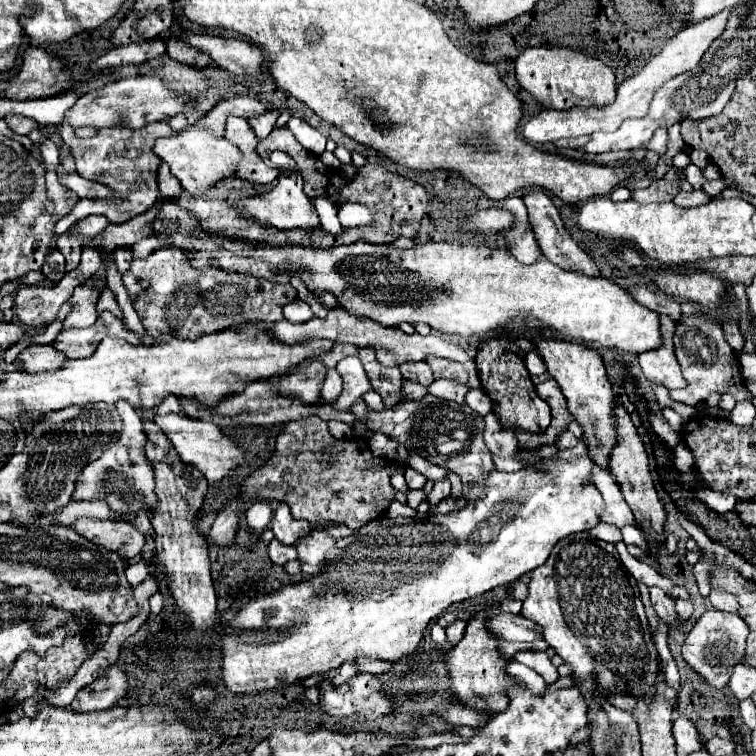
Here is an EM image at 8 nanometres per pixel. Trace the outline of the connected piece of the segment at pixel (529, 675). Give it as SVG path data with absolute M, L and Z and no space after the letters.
M511 660L506 668L506 672L510 676L523 681L533 694L542 695L545 692L546 683L543 678L527 666Z

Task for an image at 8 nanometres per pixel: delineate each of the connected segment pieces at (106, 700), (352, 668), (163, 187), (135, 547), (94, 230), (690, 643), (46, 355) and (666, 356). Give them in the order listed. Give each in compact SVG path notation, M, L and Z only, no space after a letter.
M110 666L106 668L104 676L96 678L92 684L88 684L76 694L70 708L80 712L106 710L112 708L120 698L124 698L126 692L128 692L126 674L122 670L116 670L116 666Z
M345 662L337 671L337 674L331 679L333 684L342 684L356 675L357 665L353 662Z
M164 162L158 172L158 184L160 184L160 200L174 200L182 196L182 186L178 184L178 178L170 172L170 168Z
M78 518L74 530L98 546L118 552L126 560L140 554L144 546L144 534L140 534L130 522Z
M88 216L88 218L80 220L74 234L76 234L76 238L84 240L84 238L98 236L98 232L102 232L106 226L108 226L108 220L104 216Z
M708 610L688 632L686 642L682 644L682 656L700 676L706 678L710 686L724 688L730 680L730 672L734 664L740 664L744 658L746 636L748 636L748 624L738 614Z
M38 344L24 348L16 358L16 364L22 368L22 372L28 372L28 374L54 372L64 362L66 358L58 350L54 350L52 346L38 346Z
M660 316L660 330L662 330L662 348L650 350L638 356L640 368L648 380L666 388L684 388L688 382L680 372L680 364L674 354L674 322L668 316Z

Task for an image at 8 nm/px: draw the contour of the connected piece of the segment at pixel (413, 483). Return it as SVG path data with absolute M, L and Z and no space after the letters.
M406 468L404 476L406 476L406 482L408 482L410 490L420 490L426 484L426 476L422 476L420 472L416 472L414 468Z

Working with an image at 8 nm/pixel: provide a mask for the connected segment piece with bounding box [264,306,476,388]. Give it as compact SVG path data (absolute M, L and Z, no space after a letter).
M340 306L330 310L324 320L312 318L306 324L292 324L288 320L282 320L282 322L272 322L272 324L264 324L264 326L276 340L282 340L286 344L296 344L296 342L300 342L304 338L312 338L314 336L314 338L328 338L328 340L334 340L334 342L348 342L348 344L354 344L358 348L370 346L376 352L376 360L380 364L384 364L384 366L400 366L404 362L418 362L418 360L424 360L426 356L440 356L440 358L456 360L468 370L470 388L476 388L476 364L474 364L474 360L460 346L456 346L456 344L452 344L452 342L448 342L448 340L444 340L442 336L436 336L436 334L428 334L428 336L404 334L402 330L398 330L394 326L382 326L376 320L348 314Z

